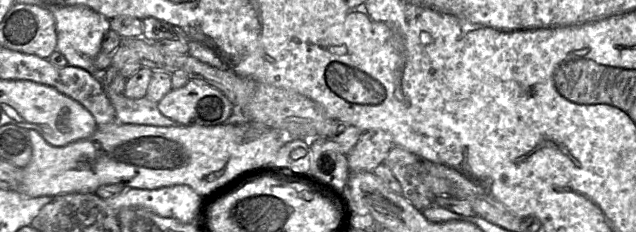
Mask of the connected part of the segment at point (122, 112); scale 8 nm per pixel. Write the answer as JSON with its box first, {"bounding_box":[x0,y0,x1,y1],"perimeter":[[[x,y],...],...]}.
{"bounding_box":[110,94,177,127],"perimeter":[[[118,94],[110,96],[110,101],[116,111],[116,121],[121,124],[157,127],[177,125],[159,111],[156,102],[146,96],[140,99],[130,99],[123,94]]]}

